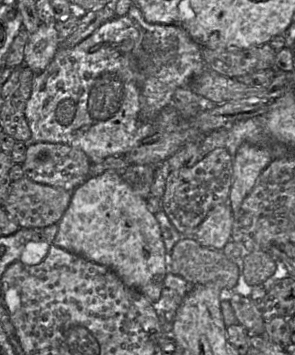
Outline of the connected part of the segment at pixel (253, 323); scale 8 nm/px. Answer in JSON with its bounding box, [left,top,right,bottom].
[221,289,265,337]

